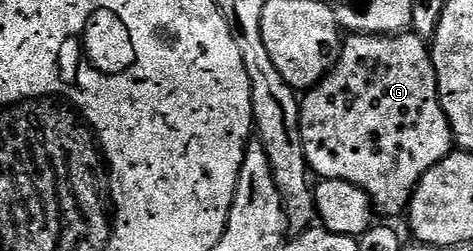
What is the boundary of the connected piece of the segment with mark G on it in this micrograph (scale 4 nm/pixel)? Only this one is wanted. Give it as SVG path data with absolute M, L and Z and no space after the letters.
M413 31L395 33L393 35L379 35L377 33L356 33L347 36L341 42L338 56L334 58L333 65L326 72L326 76L317 85L305 90L301 94L299 109L299 137L303 141L306 162L310 164L310 172L315 178L331 181L340 179L344 183L352 183L360 187L370 196L370 202L374 204L375 210L386 217L394 217L397 213L405 214L410 207L410 200L420 183L420 179L436 163L440 163L455 148L454 133L450 129L448 119L442 110L442 104L438 98L438 80L434 64L430 58L427 42Z

